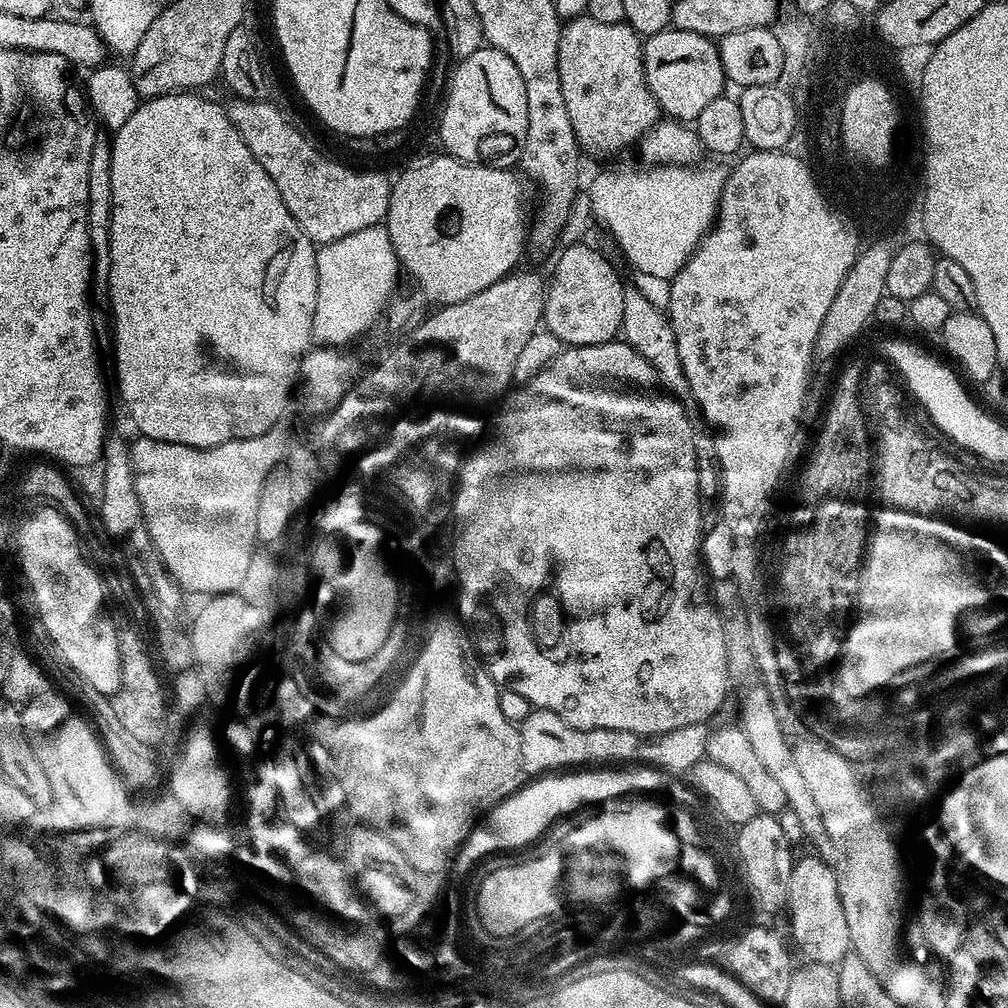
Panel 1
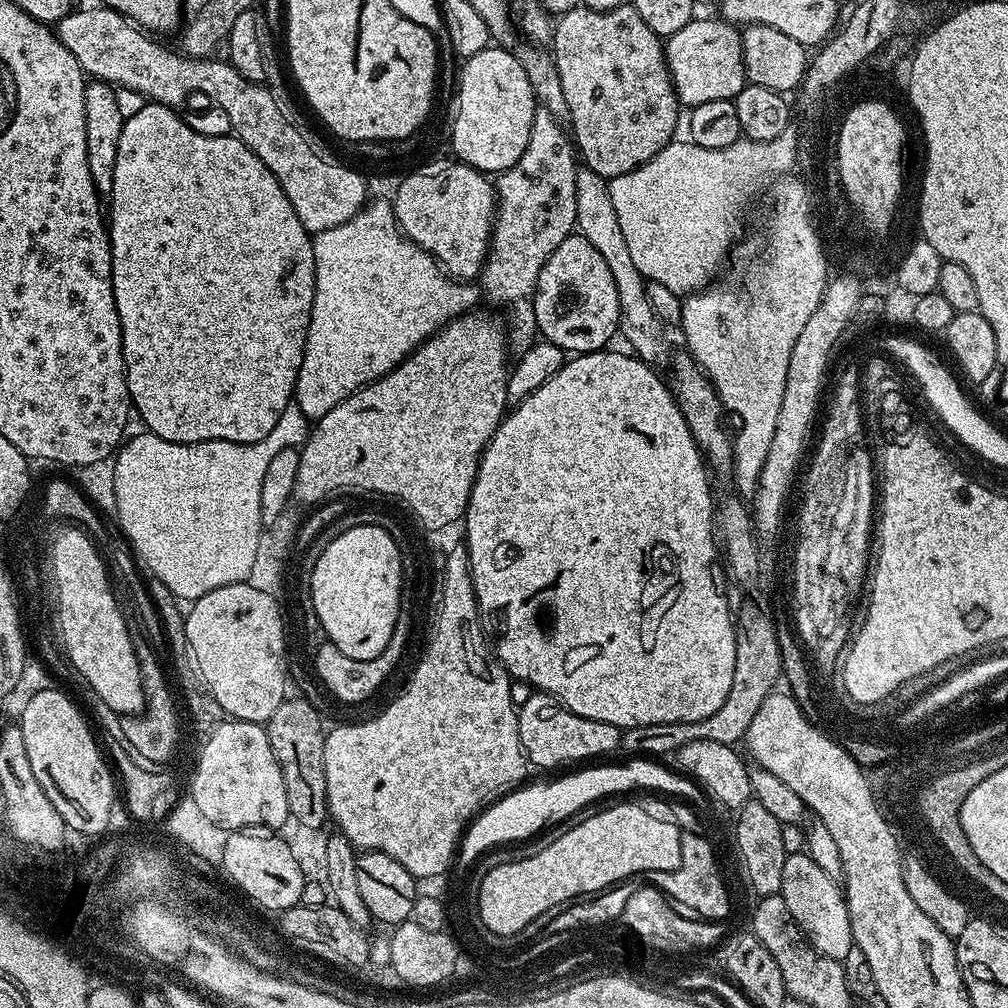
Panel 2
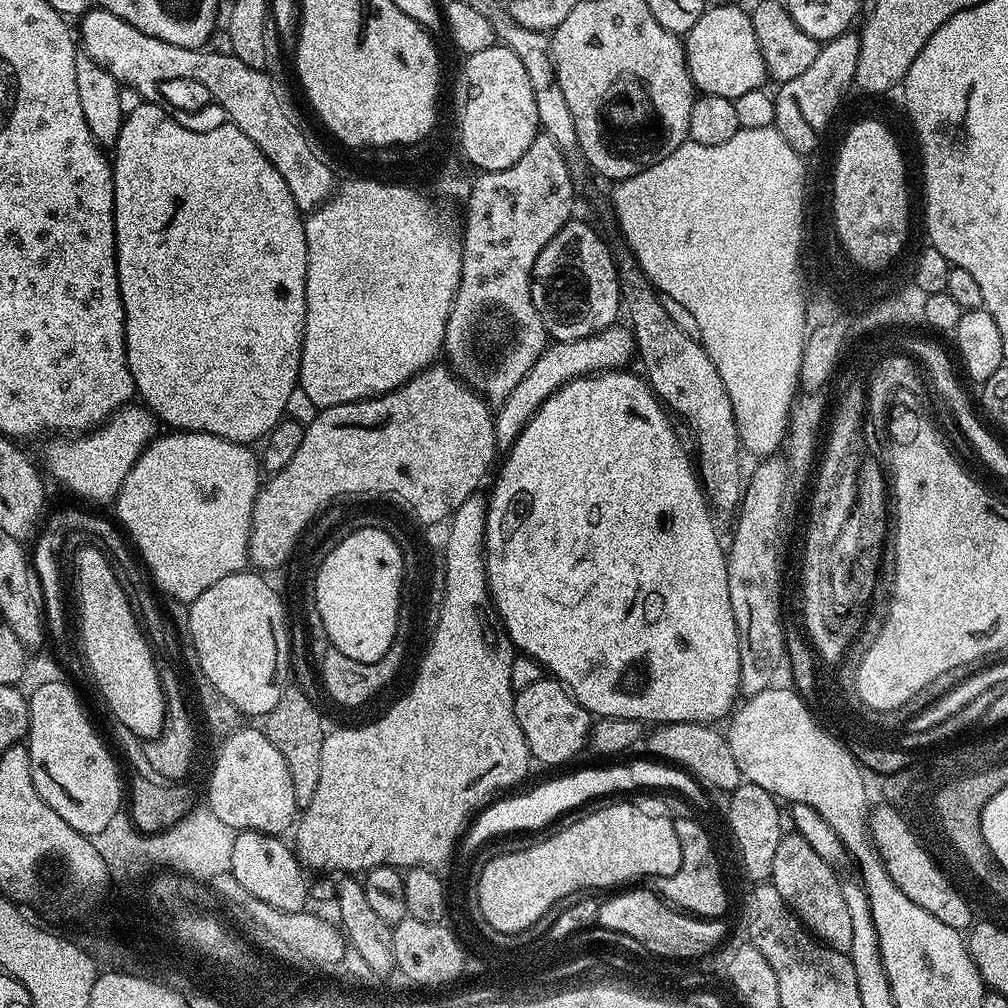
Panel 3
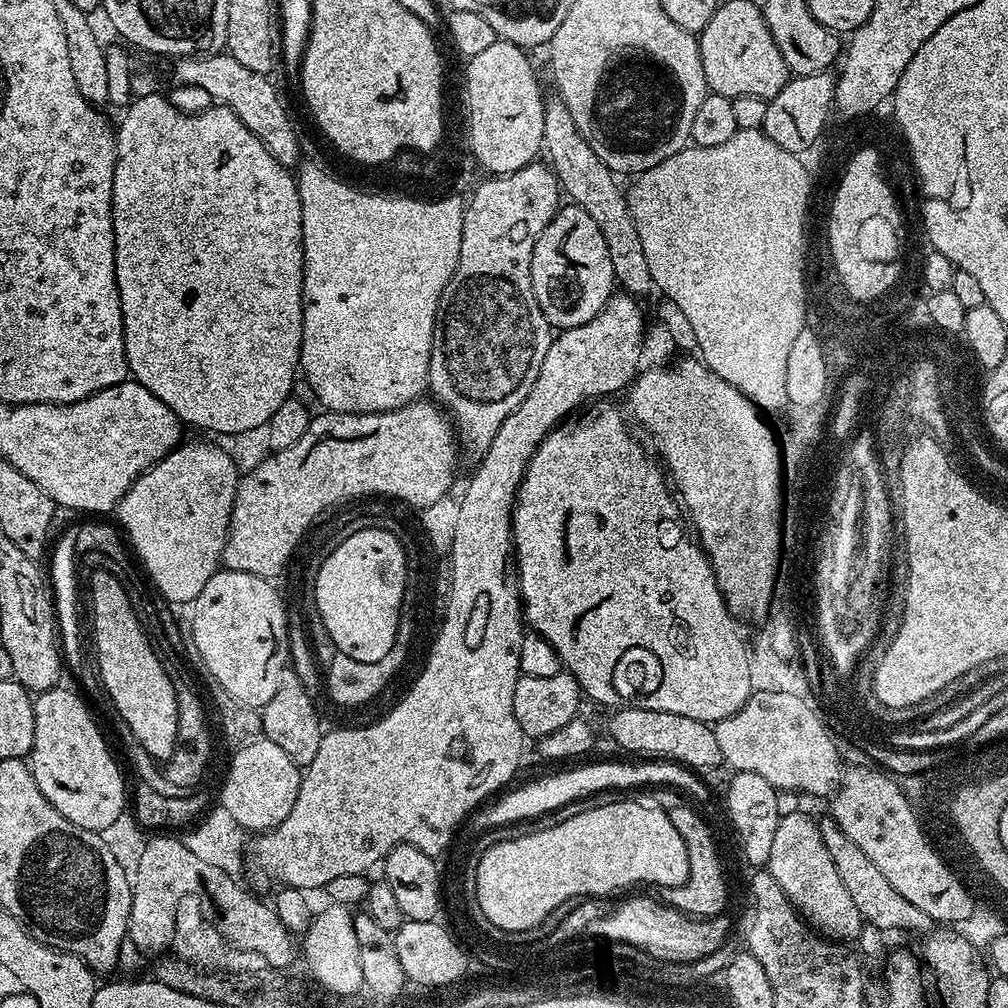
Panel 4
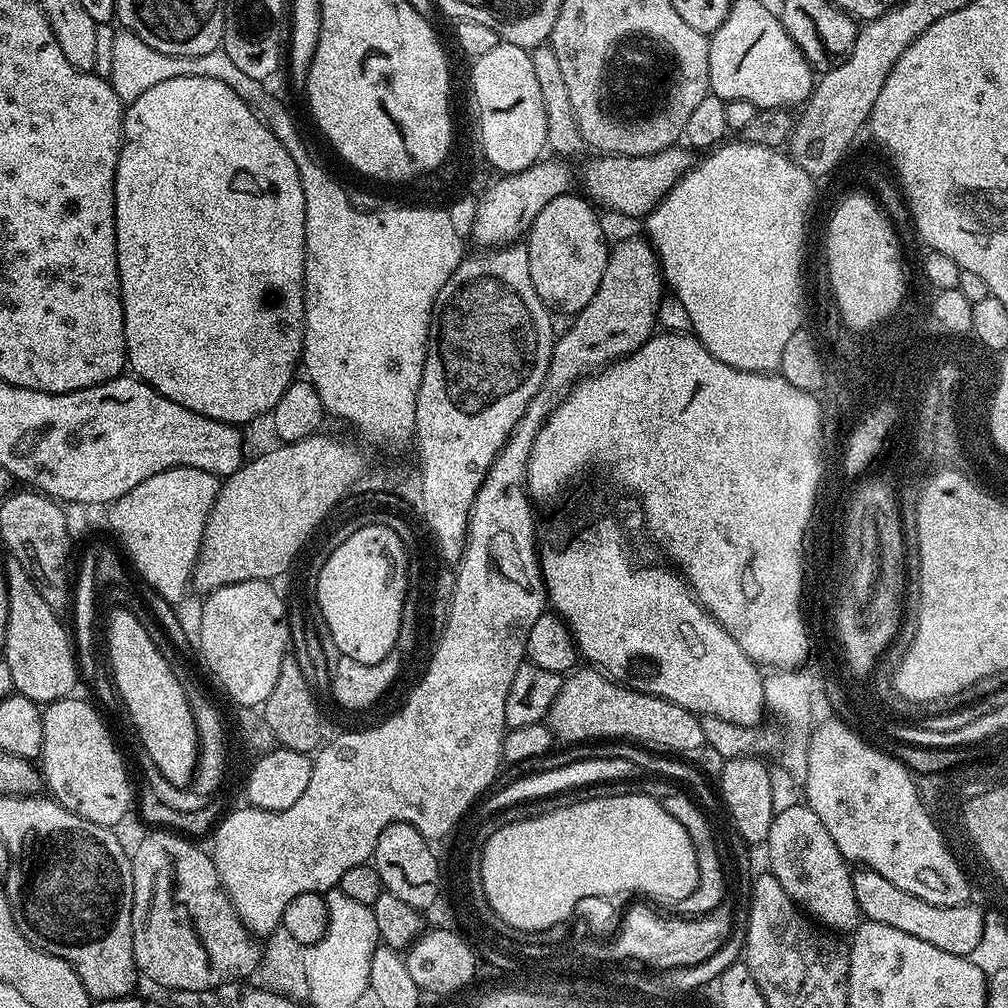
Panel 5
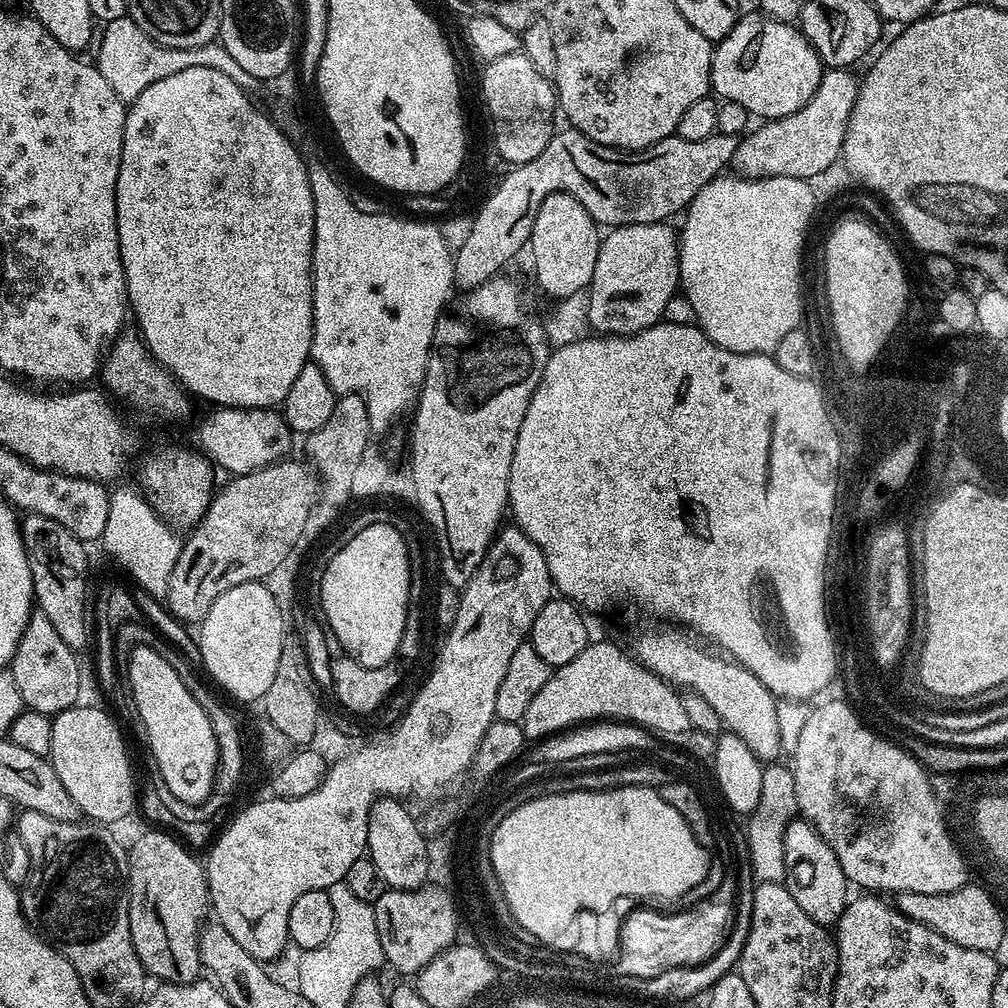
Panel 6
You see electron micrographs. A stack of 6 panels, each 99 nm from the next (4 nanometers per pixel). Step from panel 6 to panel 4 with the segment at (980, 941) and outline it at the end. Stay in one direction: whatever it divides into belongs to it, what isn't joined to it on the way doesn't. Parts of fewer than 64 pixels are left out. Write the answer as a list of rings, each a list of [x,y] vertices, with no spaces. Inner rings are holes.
[[[824,814],[824,817],[819,817],[818,823],[822,842],[826,844],[826,851],[830,854],[834,867],[838,869],[838,878],[842,878],[842,886],[846,886],[854,906],[858,906],[858,914],[863,918],[865,925],[872,925],[884,934],[890,934],[890,932],[924,932],[923,934],[928,934],[933,931],[934,922],[930,917],[922,914],[922,910],[918,910],[918,906],[914,906],[906,898],[902,898],[902,894],[898,894],[898,890],[894,890],[894,886],[890,886],[890,882],[886,882],[886,878],[879,872],[878,866],[874,866],[874,862],[870,862],[870,858],[866,858],[866,854],[862,854],[862,850],[858,850],[858,846],[854,846],[854,842],[850,842],[850,838],[846,838],[846,834],[842,834],[842,830],[831,815]]]

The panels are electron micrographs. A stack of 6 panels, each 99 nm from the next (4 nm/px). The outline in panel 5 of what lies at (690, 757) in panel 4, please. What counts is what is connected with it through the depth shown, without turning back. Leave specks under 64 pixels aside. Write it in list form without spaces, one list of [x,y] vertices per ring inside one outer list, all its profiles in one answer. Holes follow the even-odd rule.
[[[591,666],[577,667],[575,671],[573,671],[571,675],[565,679],[563,686],[560,688],[560,697],[556,700],[556,703],[552,705],[552,708],[548,712],[546,723],[548,727],[552,729],[553,737],[555,737],[559,743],[561,740],[562,743],[566,744],[564,746],[584,746],[590,742],[587,740],[594,740],[593,742],[631,742],[633,745],[651,746],[653,749],[659,750],[664,754],[682,754],[680,752],[695,754],[701,751],[702,747],[705,745],[704,735],[702,734],[702,726],[700,725],[700,716],[697,715],[697,713],[687,712],[687,710],[682,706],[678,706],[674,702],[663,700],[657,696],[651,696],[649,692],[638,692],[635,688],[625,686],[623,683],[613,680],[611,676]]]

